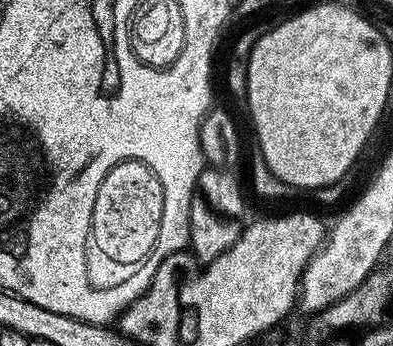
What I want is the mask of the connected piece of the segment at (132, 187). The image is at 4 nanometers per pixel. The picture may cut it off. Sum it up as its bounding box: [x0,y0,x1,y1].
[95,166,163,262]

